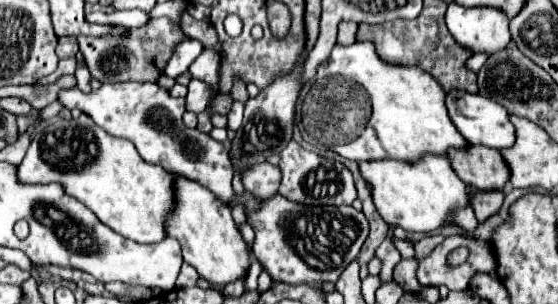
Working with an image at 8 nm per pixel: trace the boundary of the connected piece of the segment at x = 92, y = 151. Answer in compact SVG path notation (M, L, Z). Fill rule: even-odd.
M87 114L77 120L59 120L39 130L19 164L19 180L25 184L61 184L105 226L129 240L155 244L165 238L163 222L173 202L171 174L157 164L145 162L131 142L109 136ZM55 134L71 134L71 142L57 142L55 146Z

